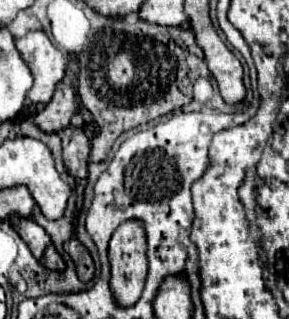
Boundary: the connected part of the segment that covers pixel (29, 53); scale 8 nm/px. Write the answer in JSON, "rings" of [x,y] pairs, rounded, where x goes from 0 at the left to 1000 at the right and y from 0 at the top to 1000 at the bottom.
{"rings":[[[104,97],[83,116],[55,122],[55,147],[97,197],[118,266],[97,292],[111,323],[159,329],[187,292],[201,254],[215,254],[228,223],[228,179],[180,141],[152,97]]]}

